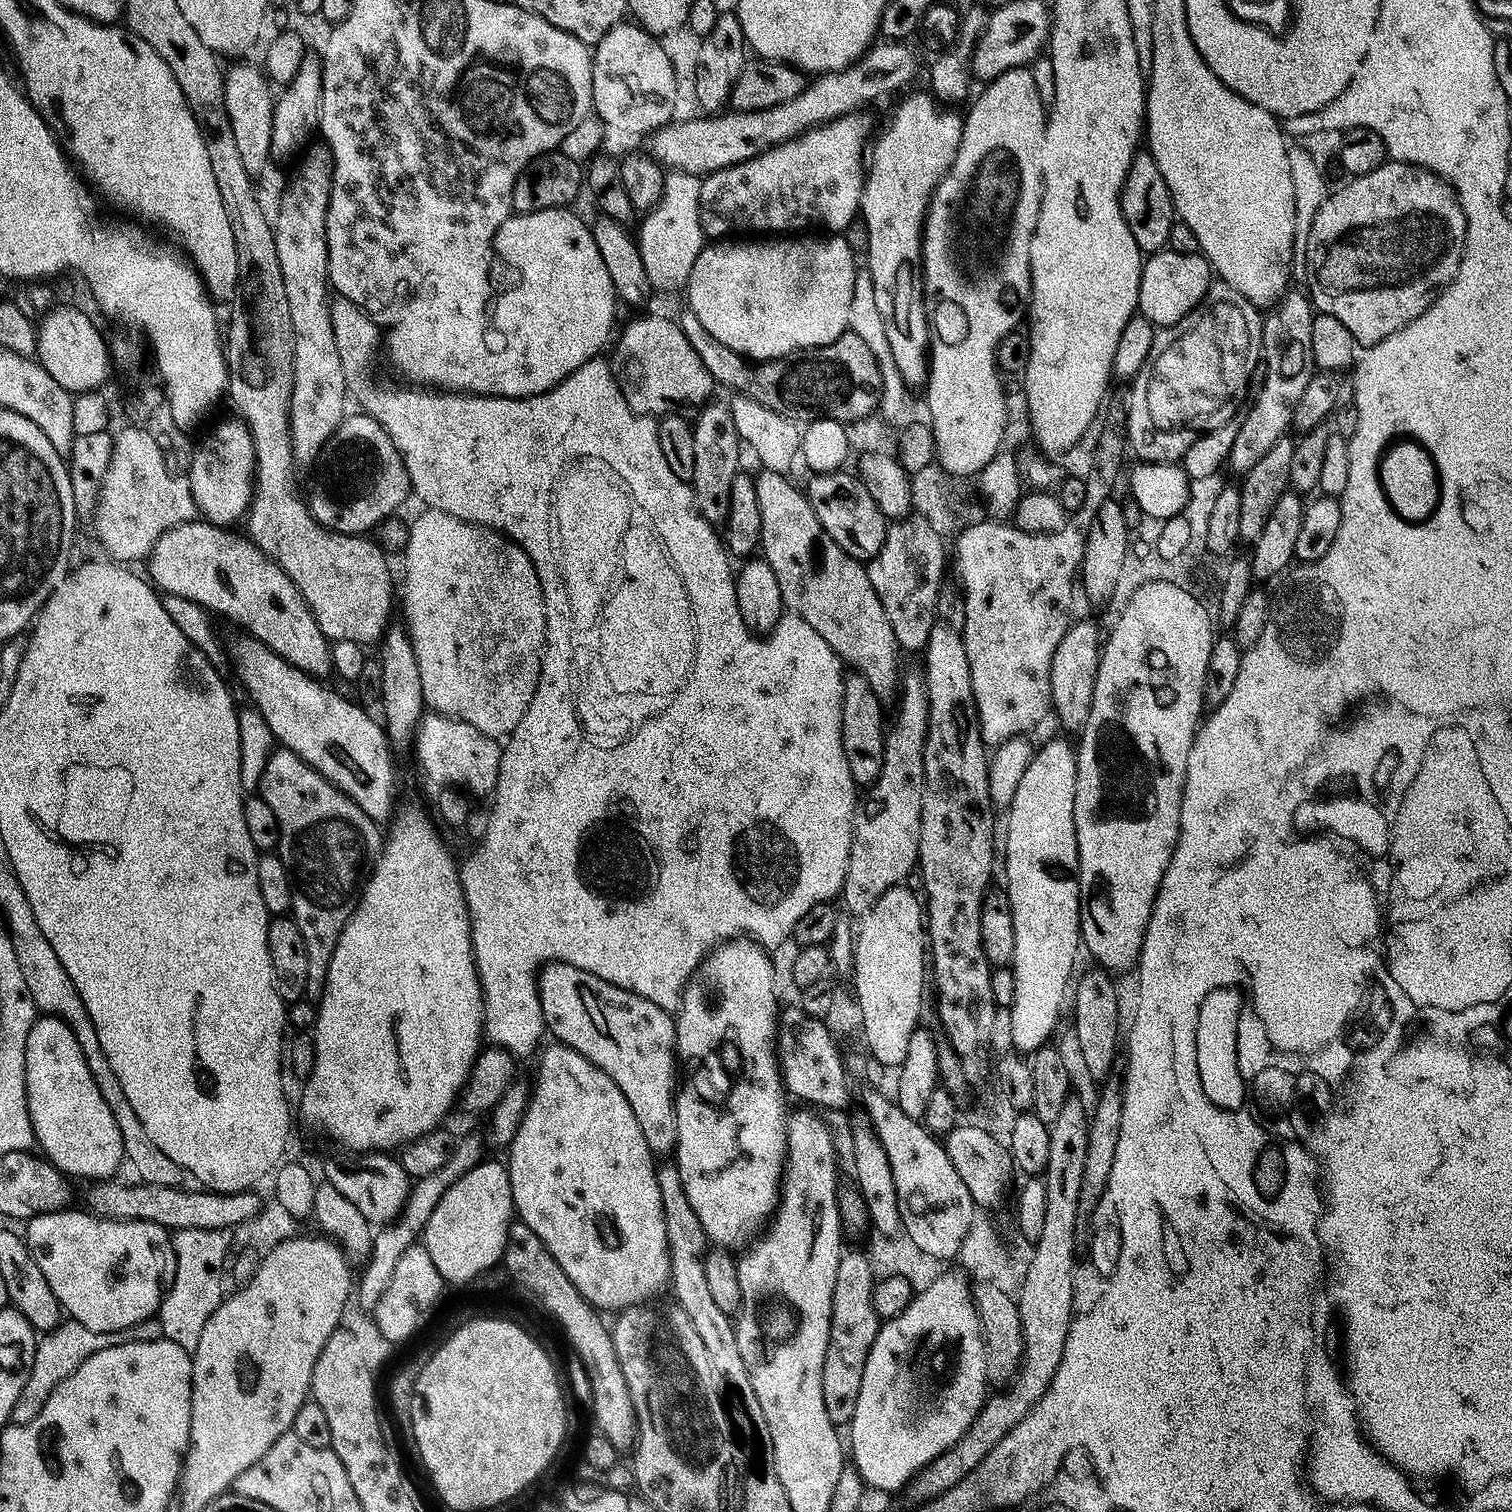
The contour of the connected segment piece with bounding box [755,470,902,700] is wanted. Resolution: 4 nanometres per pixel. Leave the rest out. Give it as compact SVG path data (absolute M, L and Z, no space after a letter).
M761 471L761 476L755 477L758 490L758 508L762 510L762 534L760 548L762 559L773 567L777 574L778 584L784 599L785 609L801 616L814 630L821 634L832 649L839 654L841 661L851 666L859 675L867 678L871 689L888 700L897 693L900 677L900 656L902 649L894 630L890 626L890 618L886 618L886 610L882 610L882 602L878 602L878 594L874 594L874 586L870 586L867 567L861 561L854 559L822 526L818 514L814 514L814 506L810 506L807 495L800 492L787 479L785 473Z

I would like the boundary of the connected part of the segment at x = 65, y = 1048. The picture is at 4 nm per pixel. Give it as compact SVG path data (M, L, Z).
M41 1015L34 1022L30 1034L26 1034L26 1102L36 1144L48 1163L69 1178L85 1176L88 1182L104 1182L115 1177L112 1175L126 1160L118 1122L114 1122L110 1106L106 1106L102 1094L98 1094L94 1074L90 1074L90 1066L82 1054L82 1046L78 1046L78 1038L74 1038L74 1030L58 1016Z

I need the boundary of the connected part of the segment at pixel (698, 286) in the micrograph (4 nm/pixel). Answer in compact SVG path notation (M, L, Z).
M796 234L791 238L740 238L737 239L740 240L737 244L728 244L732 242L709 243L698 254L698 262L694 262L694 270L690 270L690 278L686 285L687 307L717 342L724 344L732 352L739 352L741 356L752 362L779 360L791 357L793 354L803 353L805 350L820 348L824 344L833 344L837 338L849 331L848 319L850 318L850 306L854 298L854 282L858 271L856 256L852 253L851 246L843 240L844 238L840 234Z

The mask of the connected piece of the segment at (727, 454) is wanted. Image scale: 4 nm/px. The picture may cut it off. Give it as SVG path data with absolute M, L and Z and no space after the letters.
M709 402L695 413L696 420L691 425L694 438L694 472L691 478L692 493L698 510L714 526L727 521L730 510L730 490L734 487L734 478L742 471L740 447L742 441L735 429L734 418L727 403Z

